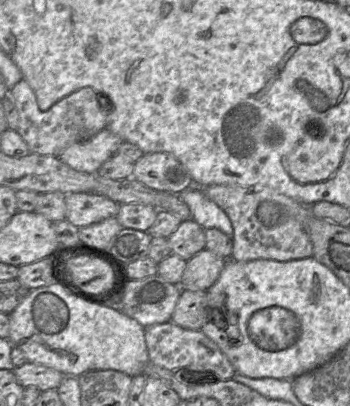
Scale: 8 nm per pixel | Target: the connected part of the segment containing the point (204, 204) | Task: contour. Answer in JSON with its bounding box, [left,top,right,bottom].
[178,186,233,238]

